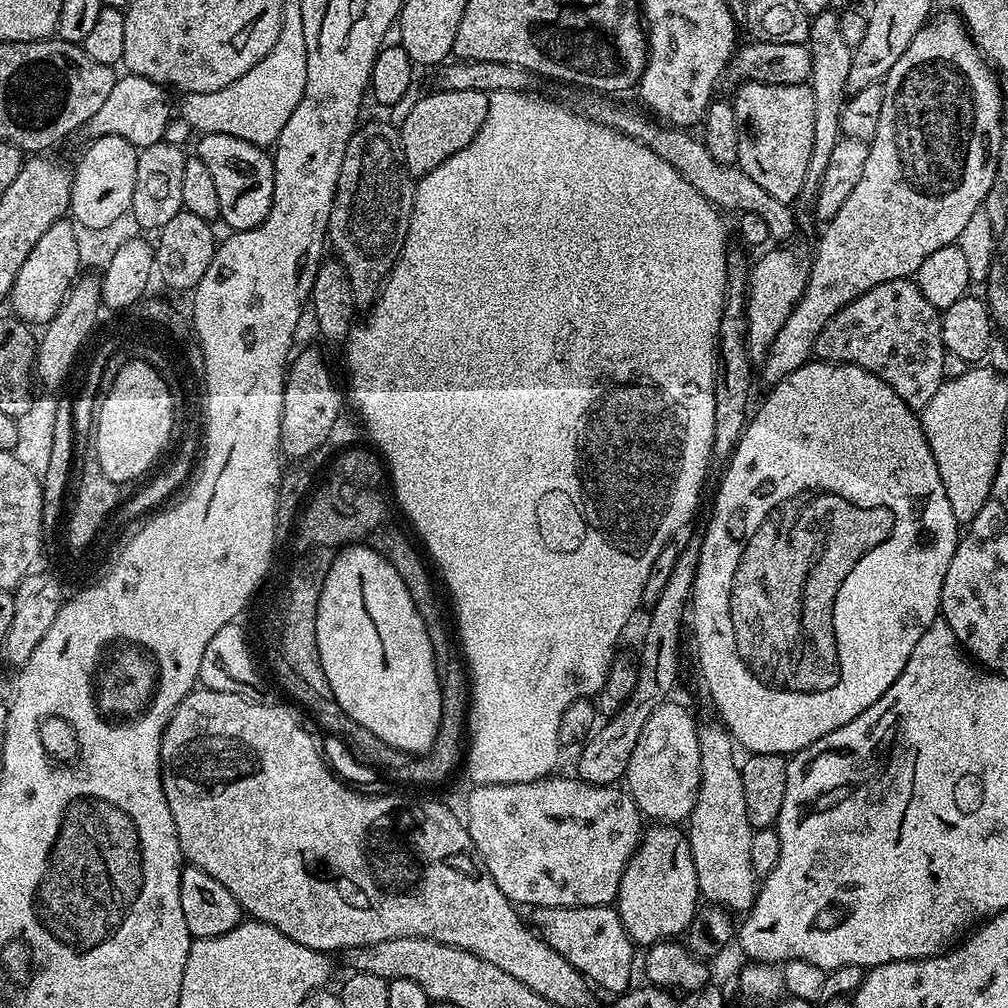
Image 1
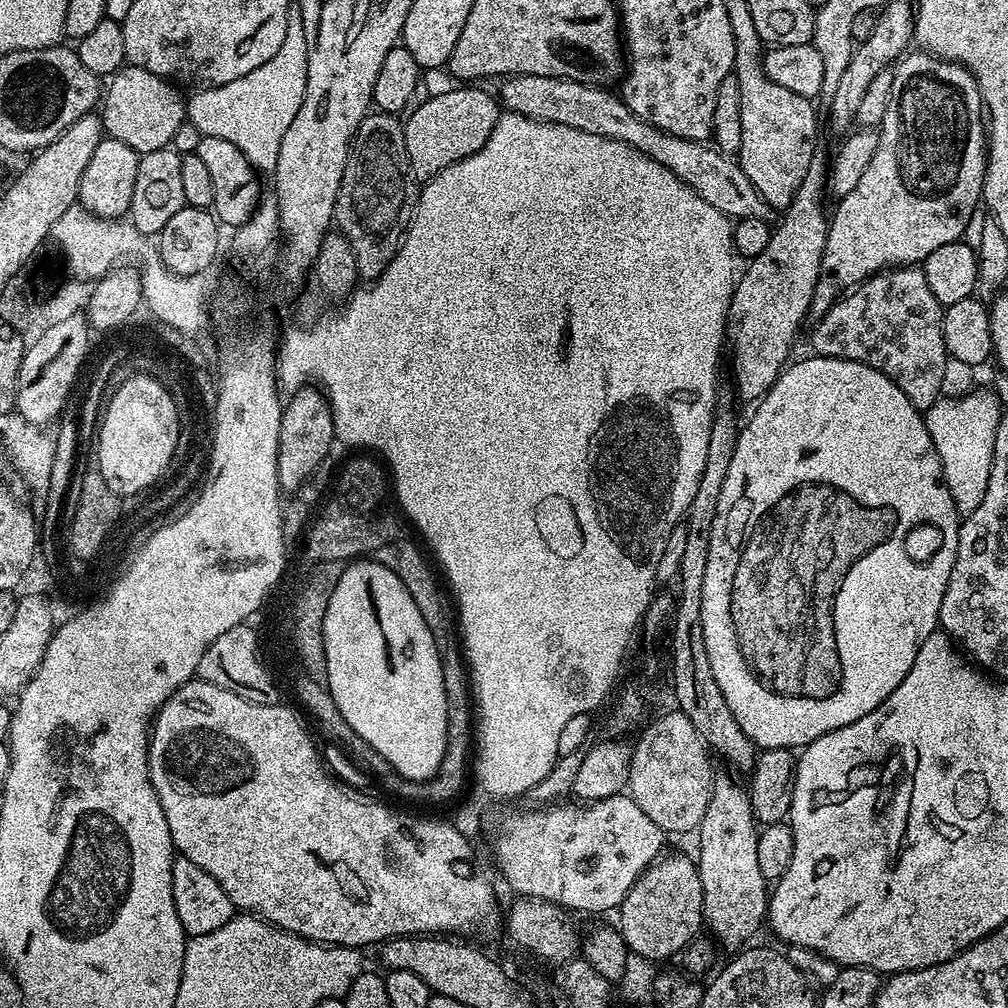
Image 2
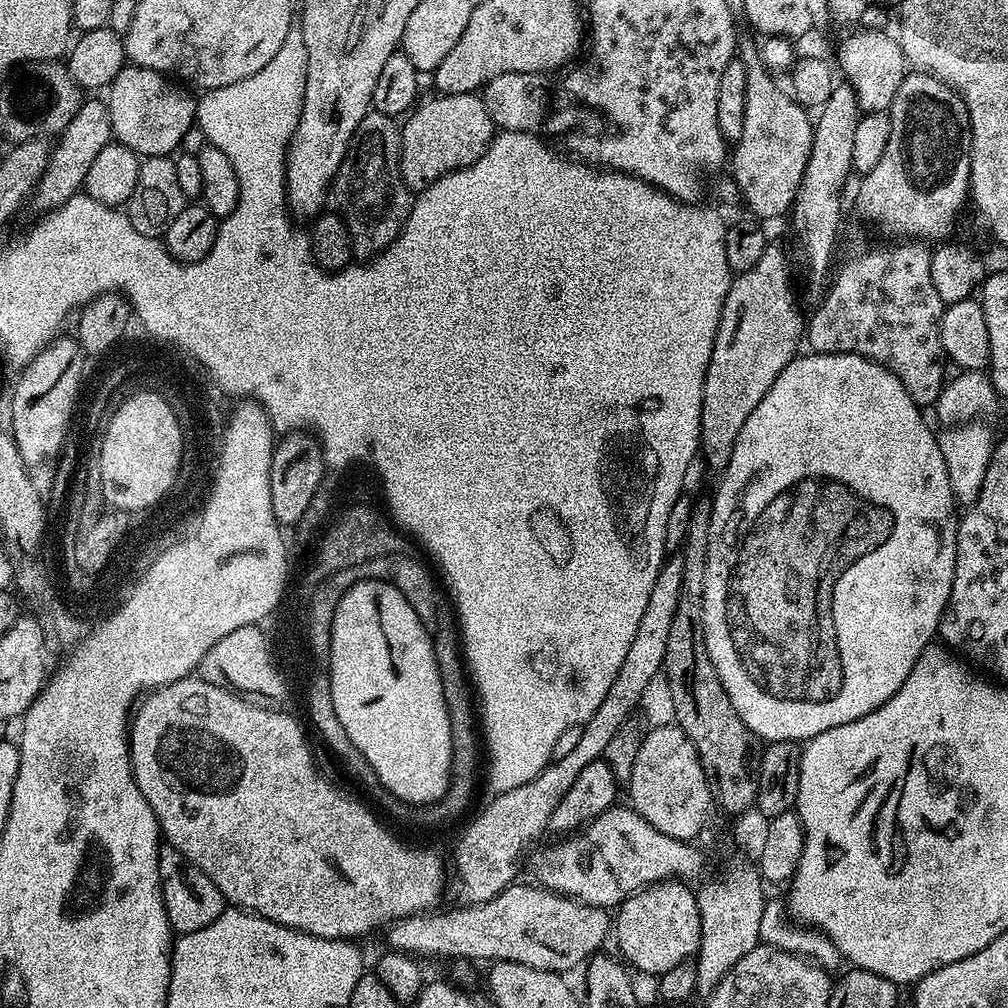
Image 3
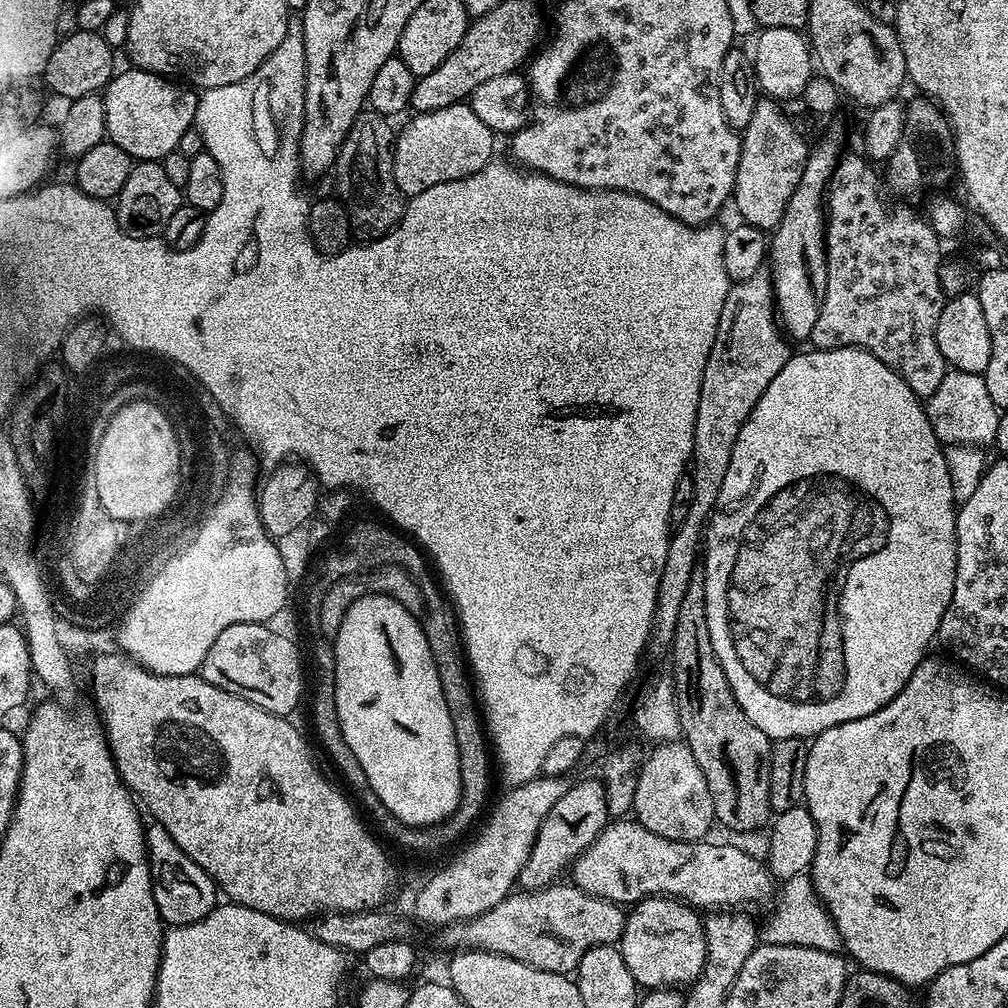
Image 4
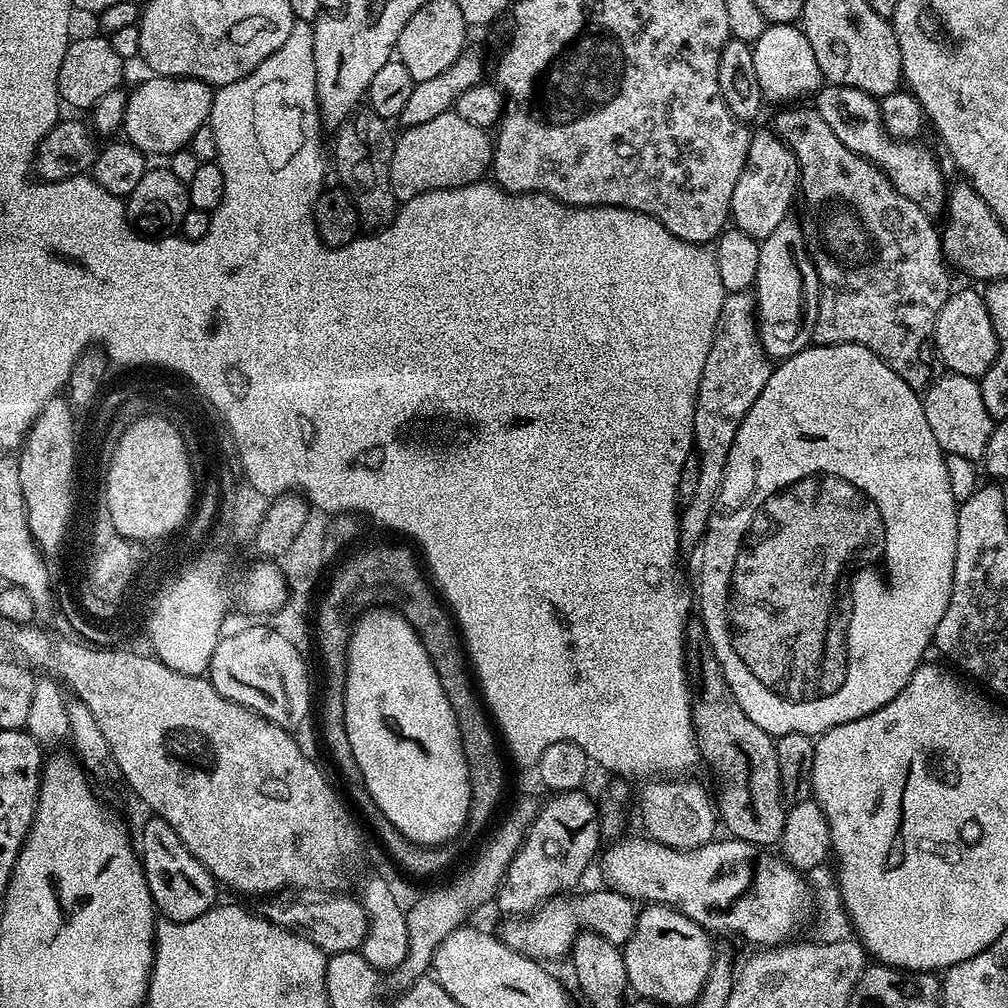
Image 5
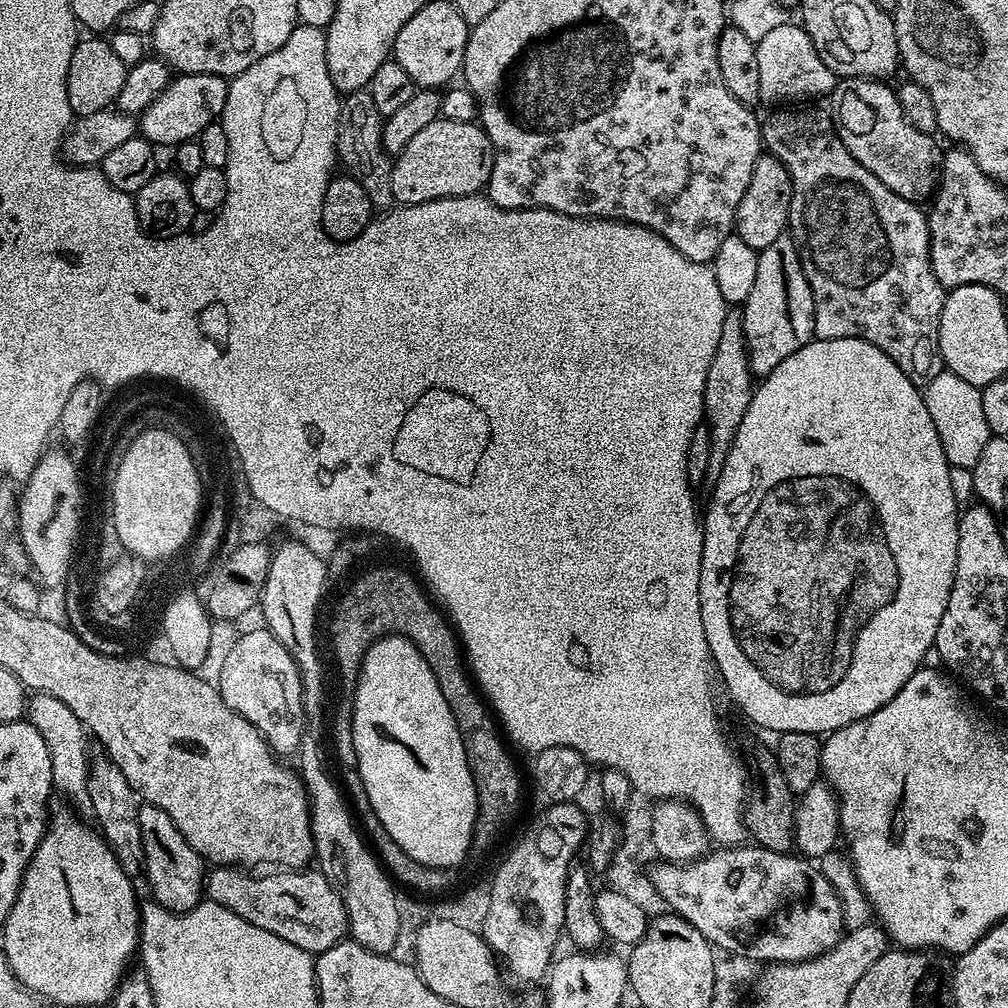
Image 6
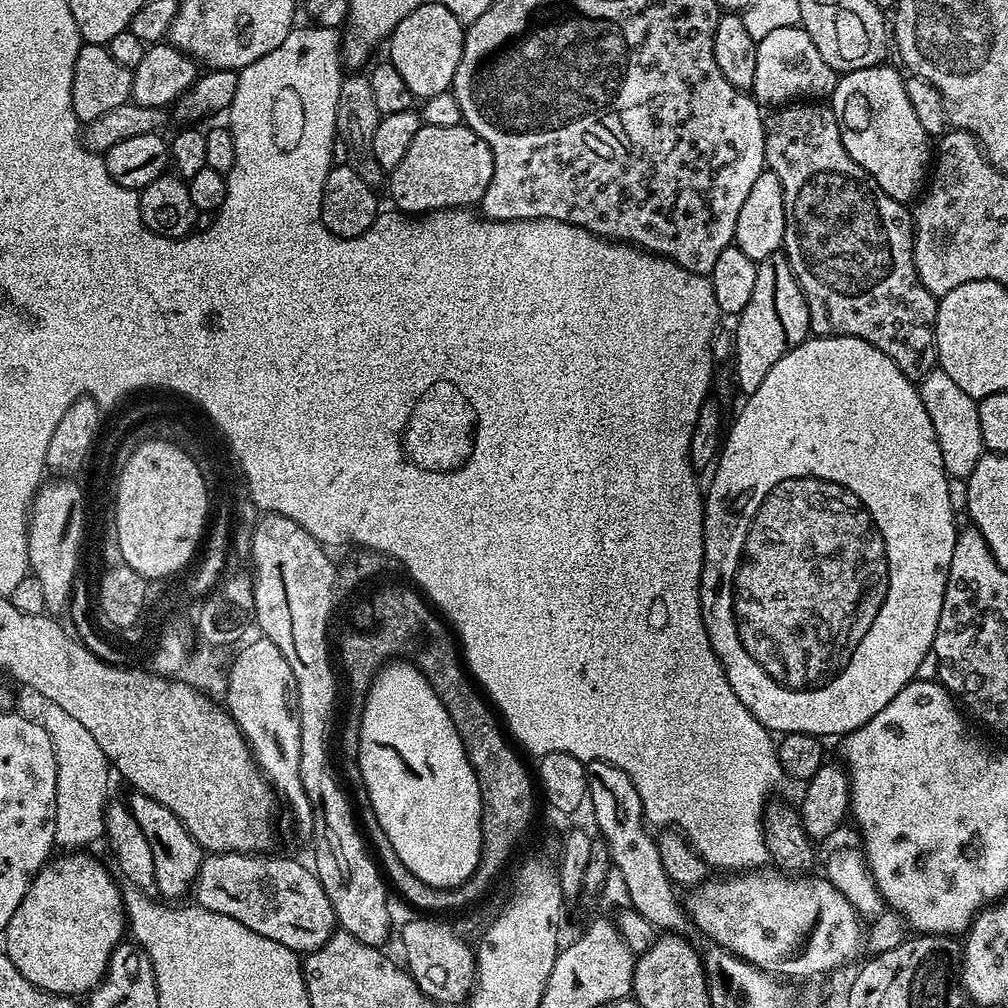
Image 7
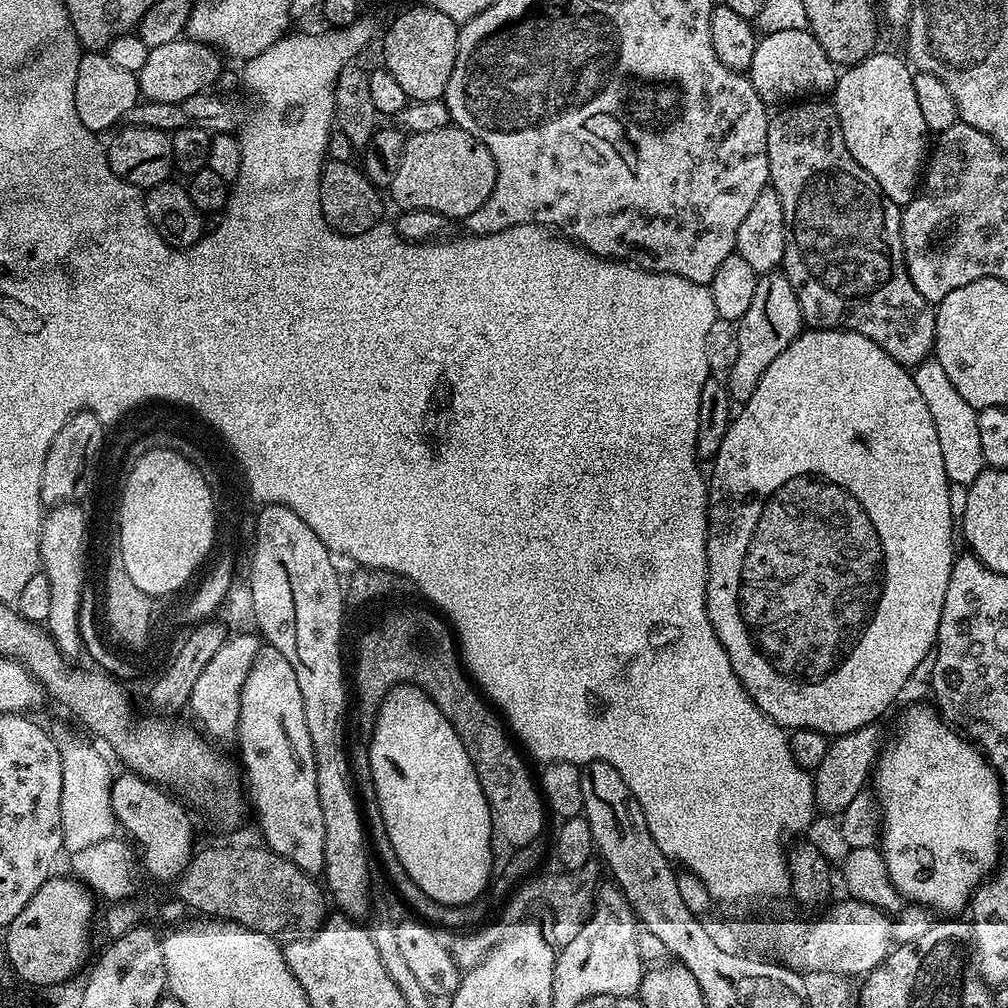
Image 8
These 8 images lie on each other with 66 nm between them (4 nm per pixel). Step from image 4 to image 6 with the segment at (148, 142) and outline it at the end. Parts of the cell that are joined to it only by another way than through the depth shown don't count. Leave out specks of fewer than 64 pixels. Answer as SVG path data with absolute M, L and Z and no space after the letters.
M193 72L169 79L166 90L162 90L162 94L158 94L158 98L154 98L143 112L139 113L139 135L154 146L161 146L160 144L179 146L195 141L200 132L206 130L206 126L213 124L226 111L228 85L229 81L223 76Z

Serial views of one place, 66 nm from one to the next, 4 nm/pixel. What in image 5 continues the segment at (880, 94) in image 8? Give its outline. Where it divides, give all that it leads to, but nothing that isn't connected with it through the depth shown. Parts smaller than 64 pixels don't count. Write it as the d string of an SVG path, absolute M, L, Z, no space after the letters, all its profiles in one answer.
M840 84L823 85L814 98L818 109L827 125L838 135L851 152L875 164L888 178L900 194L910 198L933 220L941 217L947 207L947 189L942 170L935 156L915 141L905 141L886 133L880 114L879 101L856 87L843 87Z

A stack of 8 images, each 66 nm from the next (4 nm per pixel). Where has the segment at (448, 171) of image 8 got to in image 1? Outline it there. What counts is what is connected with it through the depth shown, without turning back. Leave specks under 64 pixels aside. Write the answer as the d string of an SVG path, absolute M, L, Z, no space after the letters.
M437 90L437 92L430 93L429 96L422 97L405 114L404 121L399 121L398 127L404 151L404 161L413 178L425 176L430 170L442 166L442 162L446 162L446 158L458 154L458 150L462 150L466 146L470 146L474 134L478 134L478 130L482 130L482 122L486 122L488 97L489 93L478 90L450 90L449 92Z

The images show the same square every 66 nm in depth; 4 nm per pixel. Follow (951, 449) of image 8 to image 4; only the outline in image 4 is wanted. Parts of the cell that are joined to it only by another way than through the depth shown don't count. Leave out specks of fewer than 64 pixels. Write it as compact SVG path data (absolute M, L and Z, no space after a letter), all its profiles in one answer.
M945 371L938 390L927 397L926 411L934 434L944 446L995 445L1001 409L986 390L986 382L979 372Z

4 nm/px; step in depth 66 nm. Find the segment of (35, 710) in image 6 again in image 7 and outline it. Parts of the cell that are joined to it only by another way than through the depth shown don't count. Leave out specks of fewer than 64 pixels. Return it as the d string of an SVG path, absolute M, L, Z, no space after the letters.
M48 704L45 707L44 714L40 716L41 724L44 725L44 729L47 734L50 735L50 742L52 747L54 747L54 756L55 756L55 768L56 774L55 778L58 779L57 785L55 786L55 840L57 847L60 847L64 850L78 850L81 848L89 847L88 844L100 840L104 836L104 812L108 803L108 772L110 773L110 765L108 759L106 759L104 753L102 752L101 746L98 745L98 742L95 741L93 734L90 733L90 730L86 729L86 726L82 725L82 722L75 721L69 713L66 712L63 708L57 704Z

